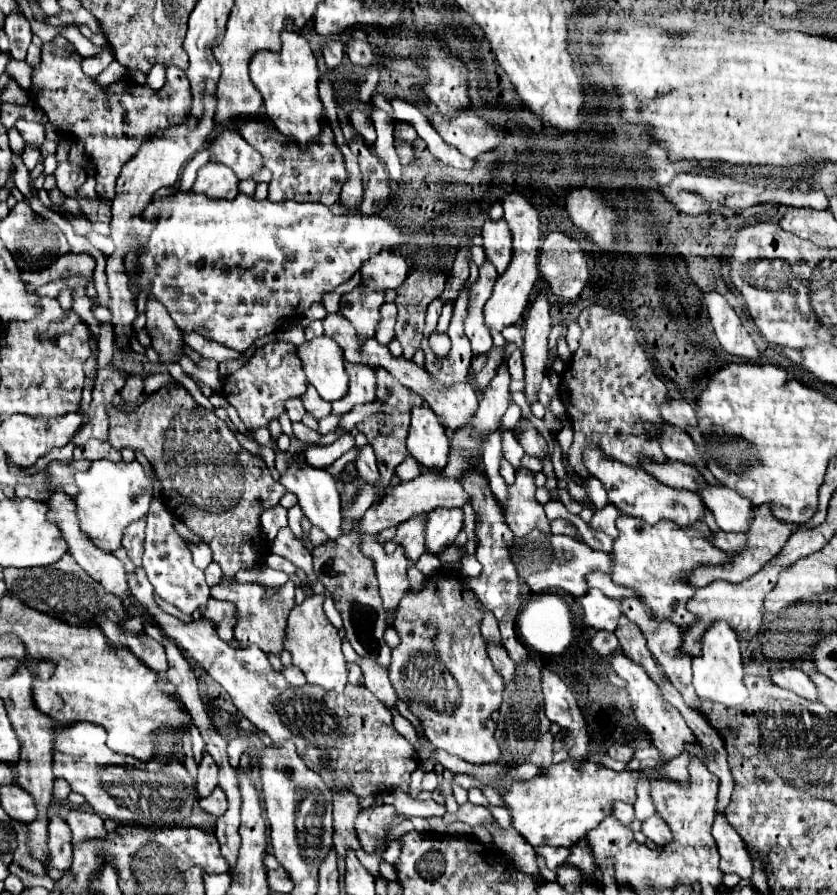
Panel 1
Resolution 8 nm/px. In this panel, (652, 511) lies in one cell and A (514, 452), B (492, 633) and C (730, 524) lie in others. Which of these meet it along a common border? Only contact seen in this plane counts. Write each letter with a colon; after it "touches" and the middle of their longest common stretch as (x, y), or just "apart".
A: apart
B: apart
C: touches (702, 501)

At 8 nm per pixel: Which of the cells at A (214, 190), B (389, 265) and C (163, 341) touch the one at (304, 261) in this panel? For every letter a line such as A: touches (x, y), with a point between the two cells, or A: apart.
A: touches (214, 197)
B: touches (380, 252)
C: touches (167, 311)

